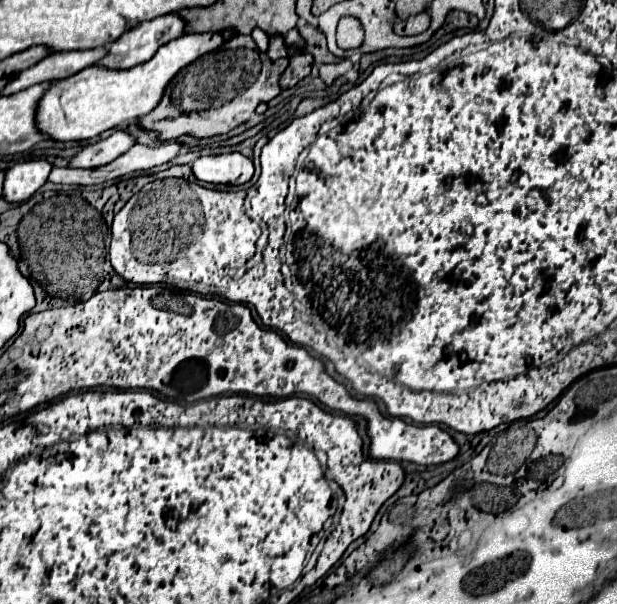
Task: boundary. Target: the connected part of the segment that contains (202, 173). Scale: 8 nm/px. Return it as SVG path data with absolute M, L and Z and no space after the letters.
M243 153L199 157L191 169L199 181L213 185L243 185L253 177L253 163Z

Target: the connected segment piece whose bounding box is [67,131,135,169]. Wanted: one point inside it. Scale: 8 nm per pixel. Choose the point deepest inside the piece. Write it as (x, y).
(93, 155)

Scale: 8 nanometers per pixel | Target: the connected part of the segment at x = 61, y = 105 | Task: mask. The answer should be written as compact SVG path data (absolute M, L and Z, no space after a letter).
M219 33L181 35L165 43L151 61L127 71L105 71L103 67L87 67L73 77L55 81L37 103L35 127L53 141L85 141L117 127L123 121L135 121L147 115L161 101L167 83L197 57L215 51L223 43Z

